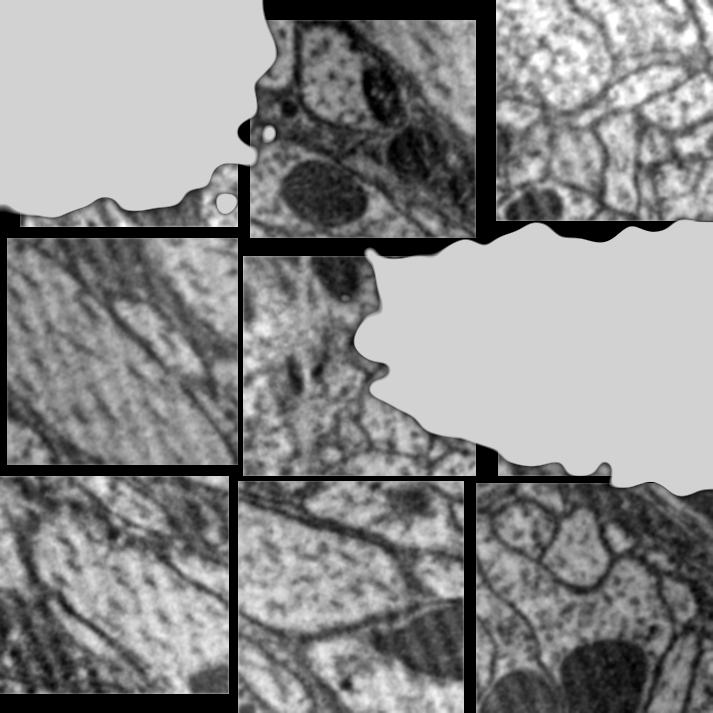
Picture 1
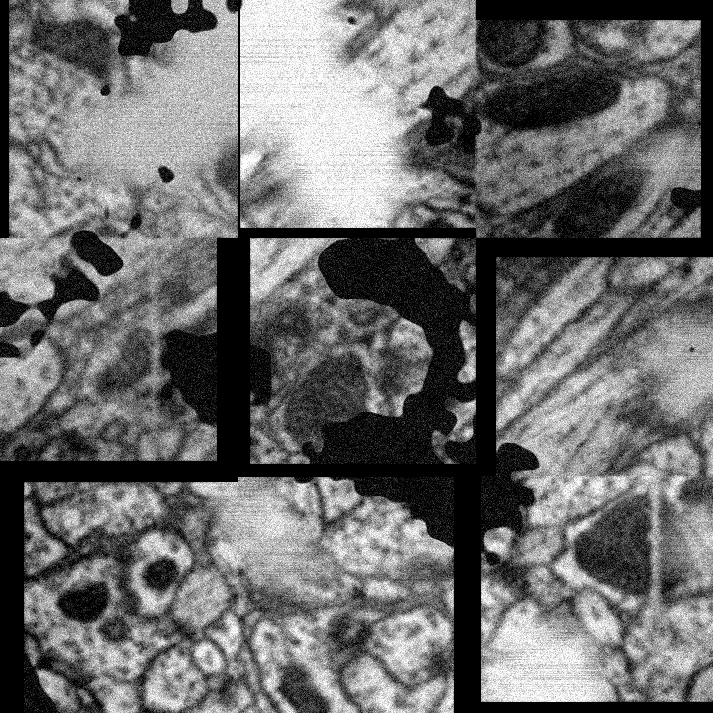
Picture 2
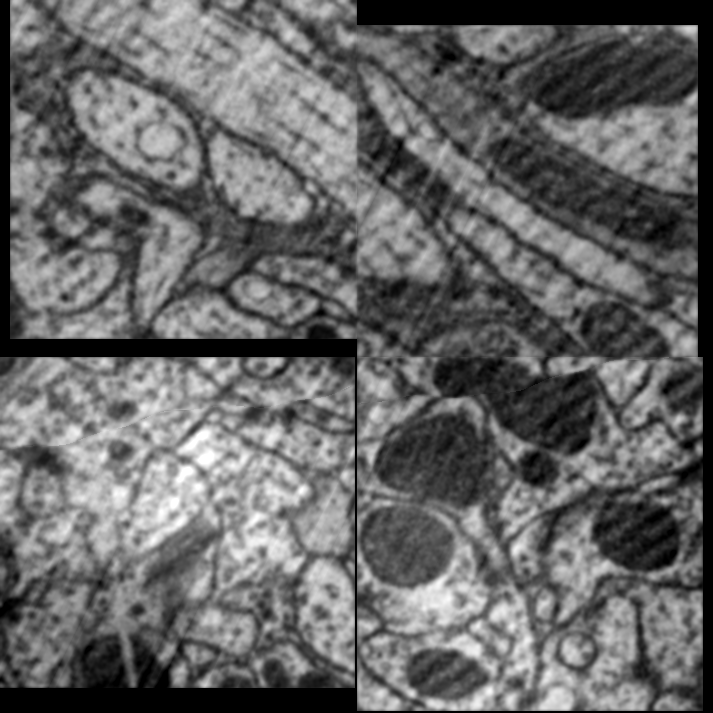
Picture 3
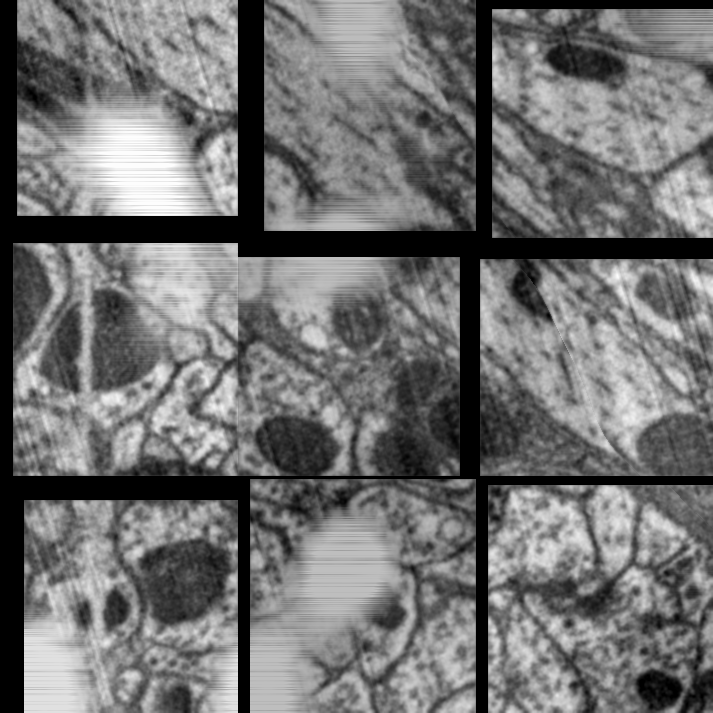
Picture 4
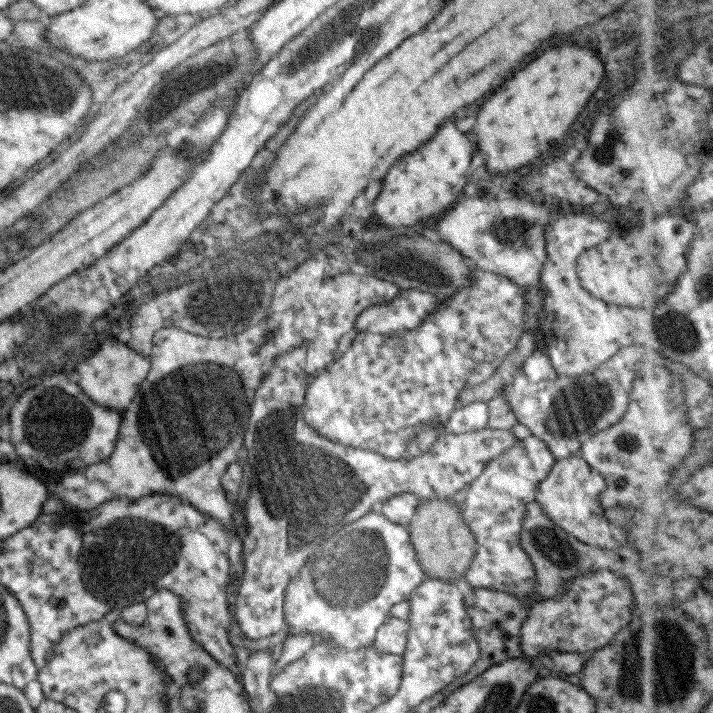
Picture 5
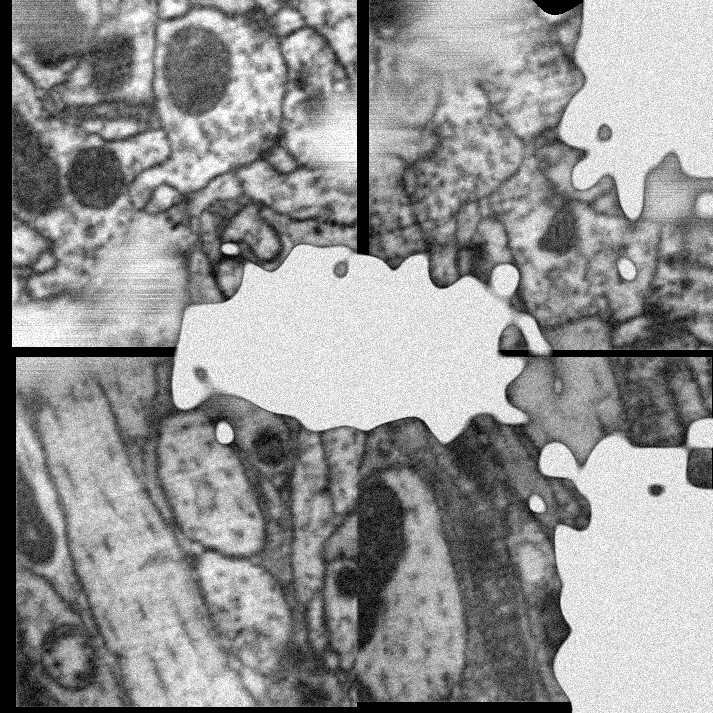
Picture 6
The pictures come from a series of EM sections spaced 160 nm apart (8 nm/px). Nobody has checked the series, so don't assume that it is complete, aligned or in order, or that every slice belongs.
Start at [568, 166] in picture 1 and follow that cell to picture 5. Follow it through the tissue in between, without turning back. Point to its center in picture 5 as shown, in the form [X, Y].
[442, 548]

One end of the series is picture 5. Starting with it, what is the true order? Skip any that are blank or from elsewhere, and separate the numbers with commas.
5, 3, 6, 2, 4, 1

